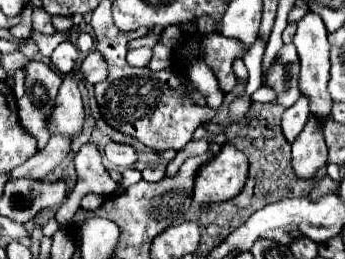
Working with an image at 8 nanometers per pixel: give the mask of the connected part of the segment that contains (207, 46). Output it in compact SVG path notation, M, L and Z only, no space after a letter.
M207 34L201 42L201 60L213 70L221 94L229 94L237 84L231 64L235 58L243 56L243 48L247 46L239 44L239 40L231 40L219 34Z

